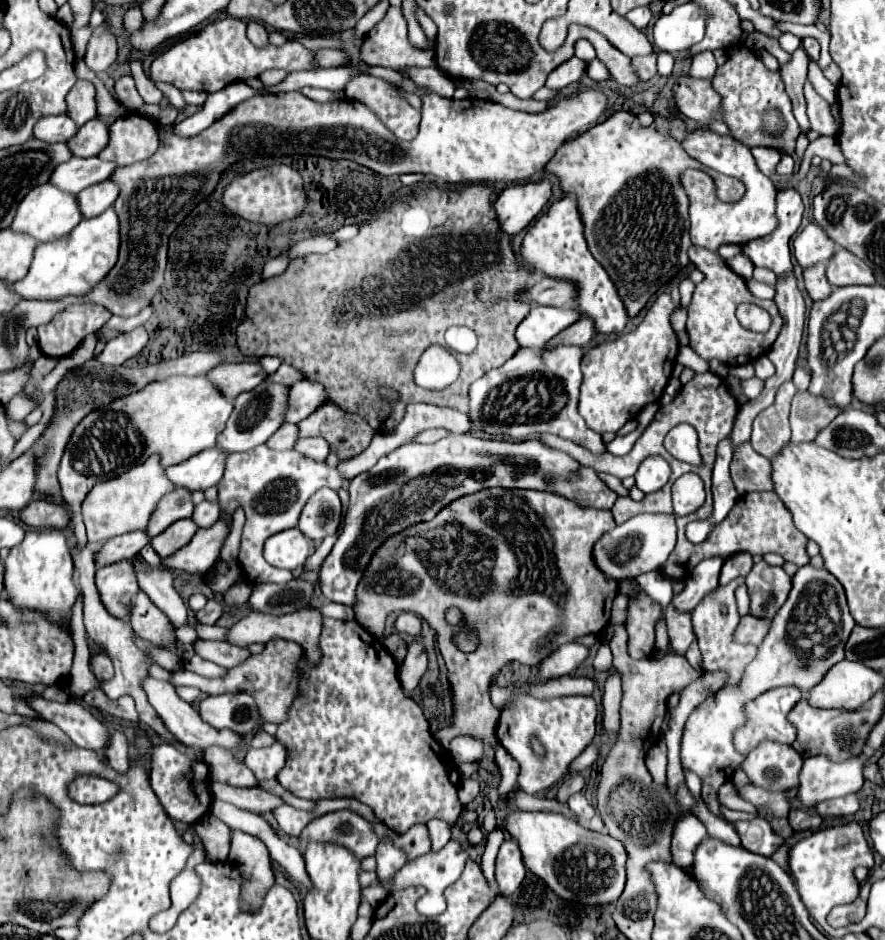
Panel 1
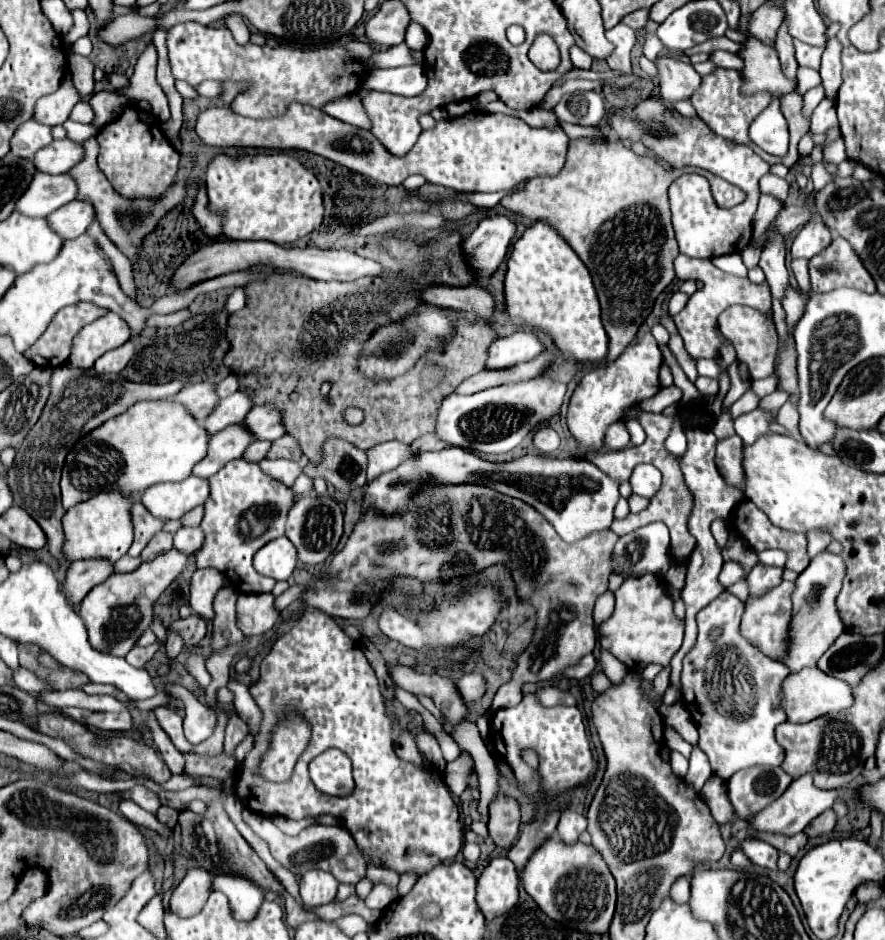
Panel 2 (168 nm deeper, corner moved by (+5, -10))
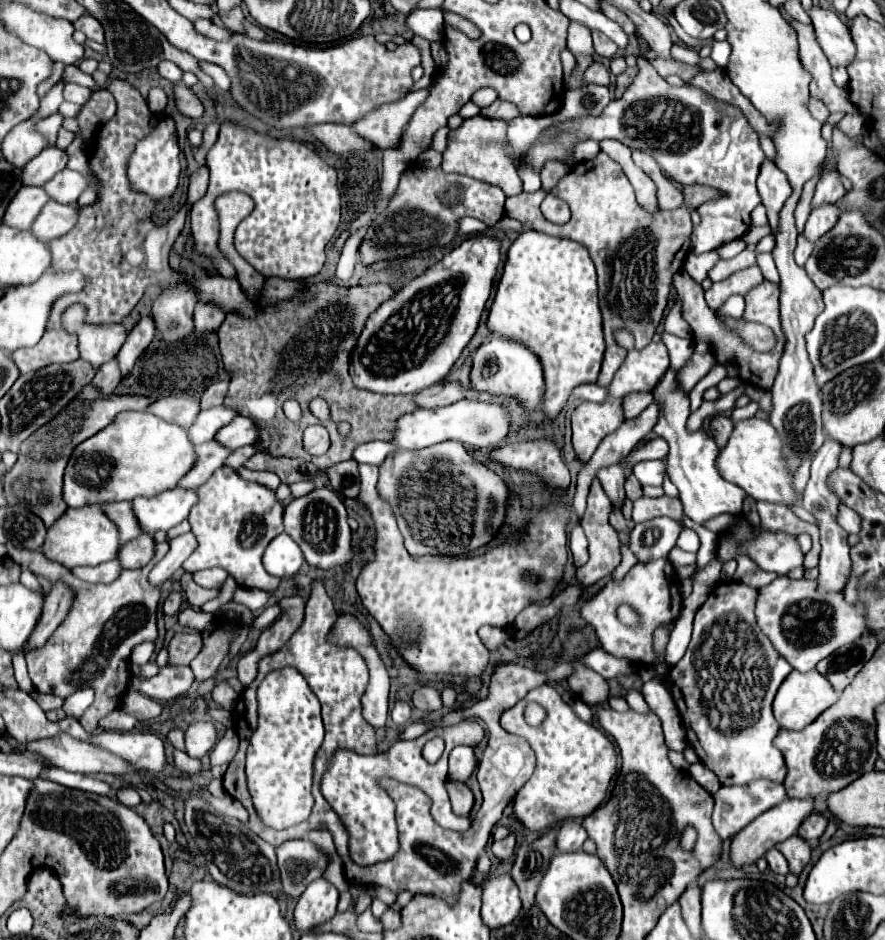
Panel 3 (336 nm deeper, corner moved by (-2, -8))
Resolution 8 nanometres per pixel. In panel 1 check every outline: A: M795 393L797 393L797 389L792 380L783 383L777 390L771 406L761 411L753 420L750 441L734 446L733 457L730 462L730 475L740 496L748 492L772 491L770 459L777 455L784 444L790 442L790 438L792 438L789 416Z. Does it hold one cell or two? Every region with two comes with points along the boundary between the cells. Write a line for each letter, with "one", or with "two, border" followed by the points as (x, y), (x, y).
A: two, border (750, 441), (750, 445), (756, 451), (769, 459)

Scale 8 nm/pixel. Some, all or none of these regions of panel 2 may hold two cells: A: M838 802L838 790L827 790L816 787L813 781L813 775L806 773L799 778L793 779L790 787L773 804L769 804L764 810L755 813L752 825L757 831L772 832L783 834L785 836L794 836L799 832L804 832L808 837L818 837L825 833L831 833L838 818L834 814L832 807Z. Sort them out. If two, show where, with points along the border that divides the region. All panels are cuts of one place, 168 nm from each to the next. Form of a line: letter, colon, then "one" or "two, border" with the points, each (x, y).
A: two, border (831, 809), (822, 811), (802, 830)

